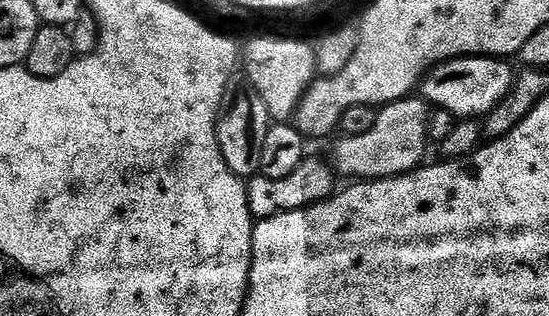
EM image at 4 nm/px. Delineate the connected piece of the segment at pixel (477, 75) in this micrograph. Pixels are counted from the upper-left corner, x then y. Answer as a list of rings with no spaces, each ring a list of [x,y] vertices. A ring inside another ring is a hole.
[[[456,56],[453,60],[445,60],[426,72],[424,80],[419,85],[420,95],[434,109],[442,108],[458,118],[483,118],[511,90],[515,72],[505,64],[508,63],[504,59],[492,56]]]

